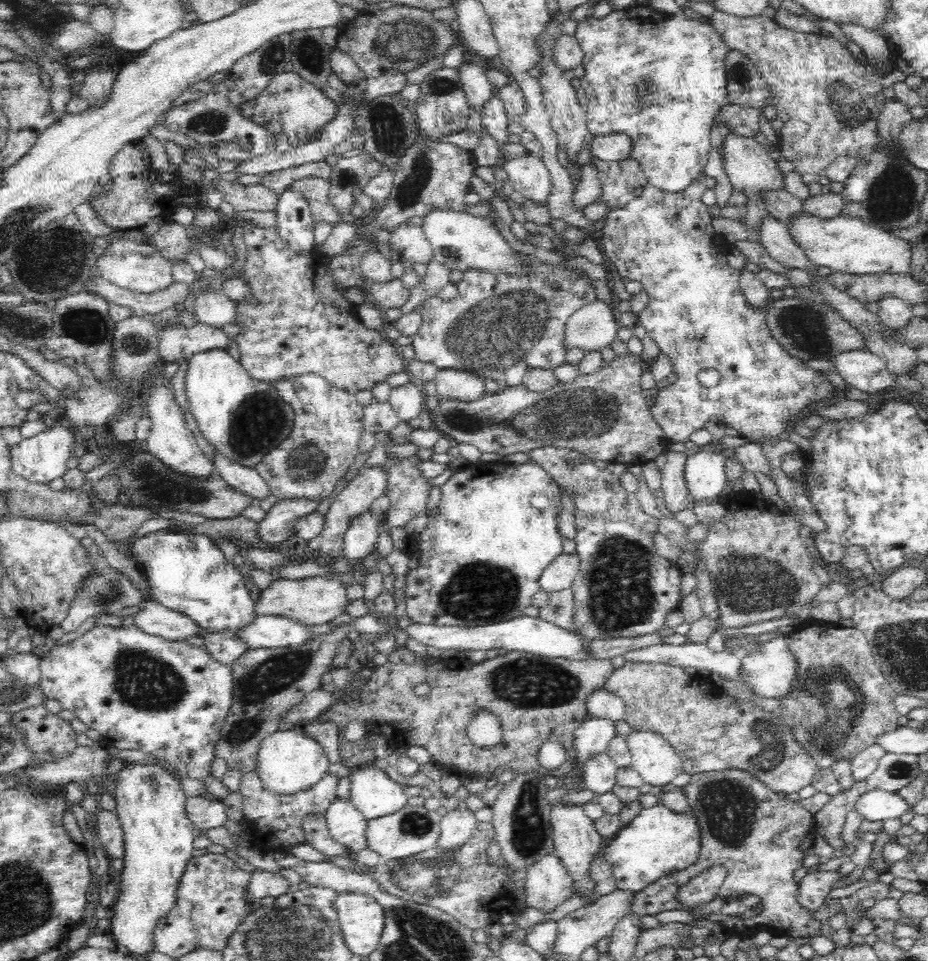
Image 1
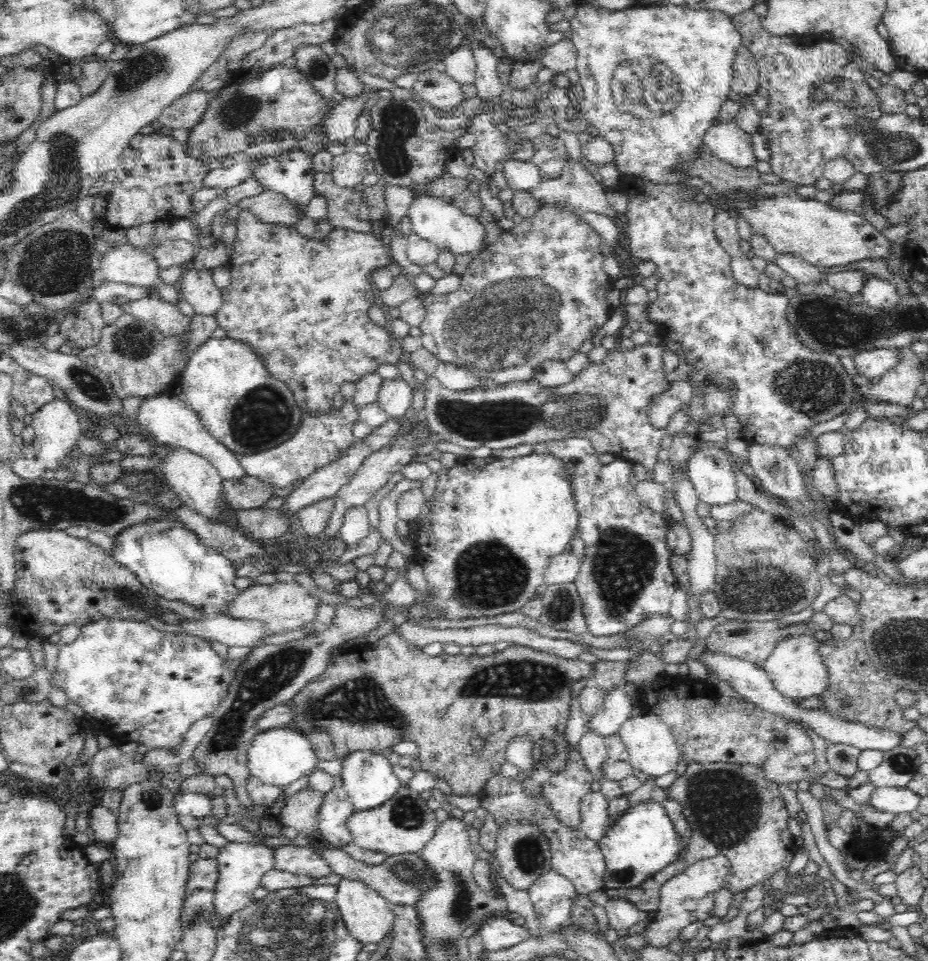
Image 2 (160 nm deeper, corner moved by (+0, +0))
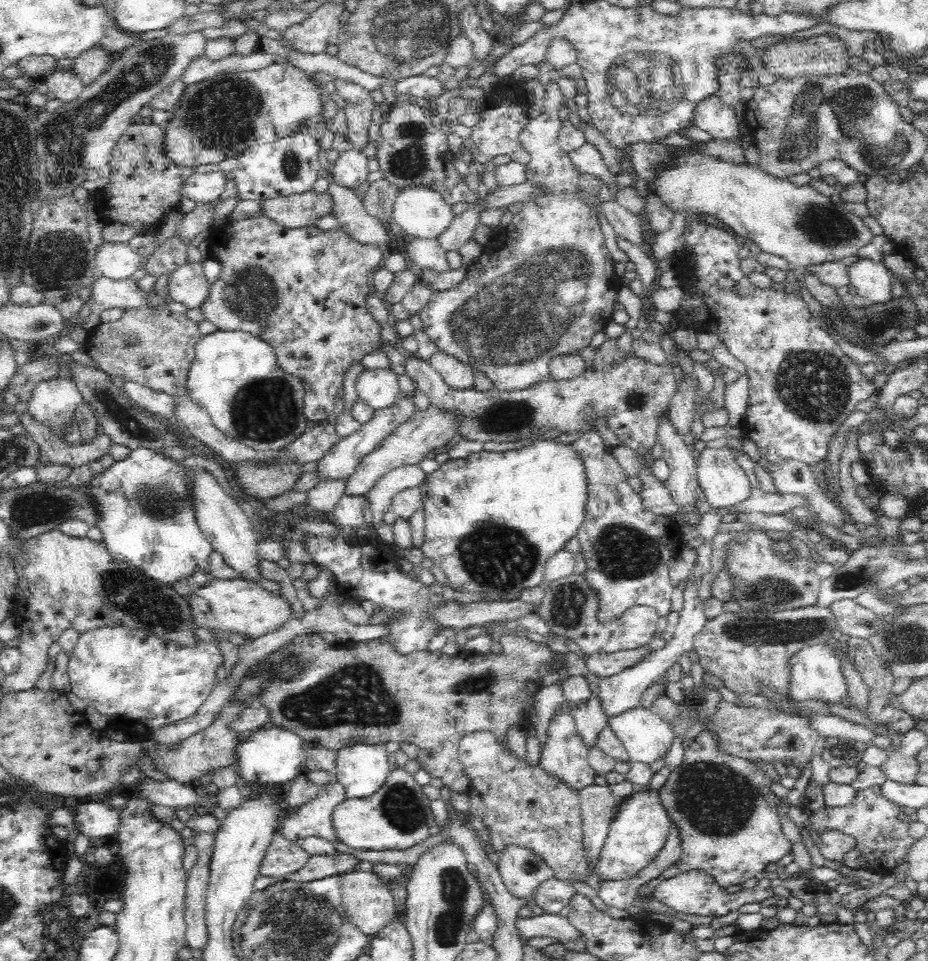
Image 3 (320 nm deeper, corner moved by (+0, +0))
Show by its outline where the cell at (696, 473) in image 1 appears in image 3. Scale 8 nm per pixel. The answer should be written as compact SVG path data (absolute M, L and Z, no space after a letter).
M729 446L720 448L706 447L700 451L700 456L695 458L695 462L696 477L700 484L700 490L704 492L706 502L712 510L734 506L751 495L750 480L735 461Z

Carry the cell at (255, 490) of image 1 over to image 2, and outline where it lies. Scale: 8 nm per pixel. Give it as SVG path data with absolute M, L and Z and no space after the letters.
M177 389L164 392L158 397L153 396L152 399L142 404L133 424L137 431L150 441L180 446L202 456L219 471L223 480L242 480L248 475L239 458L204 430L200 419Z

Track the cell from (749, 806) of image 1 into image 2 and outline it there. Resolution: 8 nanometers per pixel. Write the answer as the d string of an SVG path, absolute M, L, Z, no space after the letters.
M712 763L712 764L688 764L682 775L666 789L668 797L678 800L684 806L684 815L689 823L689 846L683 860L673 863L670 867L664 868L650 882L642 884L642 887L627 888L623 890L606 888L608 900L627 900L636 910L642 914L652 915L659 908L660 890L667 881L675 878L678 874L685 872L696 862L723 855L730 862L731 870L725 879L724 888L730 894L742 894L752 890L760 884L768 885L772 876L778 870L787 869L798 850L797 841L792 836L788 824L792 820L792 814L788 810L788 804L784 801L778 785L770 783L765 778L761 768L752 765Z

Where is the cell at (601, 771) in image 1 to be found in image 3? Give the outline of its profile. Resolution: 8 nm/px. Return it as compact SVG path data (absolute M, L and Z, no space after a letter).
M594 696L594 698L588 698L586 702L578 704L573 719L586 748L596 748L600 732L607 725L607 718L602 712L599 698Z

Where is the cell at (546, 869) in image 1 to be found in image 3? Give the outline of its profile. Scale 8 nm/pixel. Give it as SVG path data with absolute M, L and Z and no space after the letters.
M553 877L542 882L537 887L534 895L536 904L546 914L559 915L561 910L568 906L568 903L576 893L576 890L572 888L572 884Z

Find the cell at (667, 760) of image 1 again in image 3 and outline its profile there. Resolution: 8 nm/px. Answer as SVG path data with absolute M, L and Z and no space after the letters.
M641 706L607 720L607 724L624 743L631 763L649 766L662 760L675 738L672 727L659 714Z

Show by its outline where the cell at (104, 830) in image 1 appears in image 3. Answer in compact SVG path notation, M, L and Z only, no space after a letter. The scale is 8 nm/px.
M81 802L76 810L75 826L88 838L109 838L119 830L119 812L99 802Z

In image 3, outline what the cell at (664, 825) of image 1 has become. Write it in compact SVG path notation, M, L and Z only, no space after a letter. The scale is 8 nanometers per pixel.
M637 789L630 797L618 803L609 832L600 850L600 858L595 873L600 883L624 881L644 871L660 855L667 842L670 830L670 816L667 814L658 792Z

